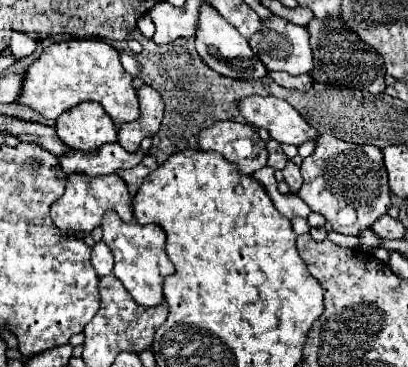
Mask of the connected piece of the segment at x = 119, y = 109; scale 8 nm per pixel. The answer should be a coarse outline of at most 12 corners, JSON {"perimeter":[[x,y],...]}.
{"perimeter":[[102,39],[46,47],[18,105],[52,121],[84,101],[140,117],[132,75]]}

